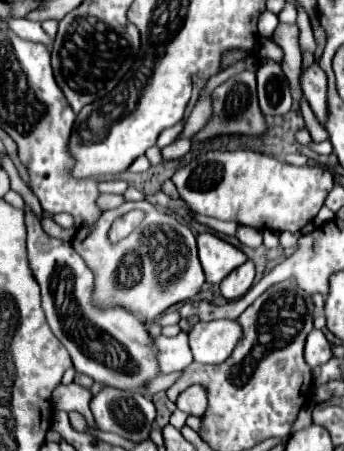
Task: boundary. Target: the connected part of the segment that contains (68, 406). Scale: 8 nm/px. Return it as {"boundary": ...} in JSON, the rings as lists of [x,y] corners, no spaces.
{"boundary":[[[71,383],[71,385],[59,385],[53,391],[53,405],[57,409],[67,411],[67,413],[69,411],[79,411],[87,419],[89,427],[91,429],[97,429],[95,419],[93,419],[93,415],[89,411],[89,401],[91,401],[89,389],[85,389],[81,385],[75,385],[75,383]]]}

